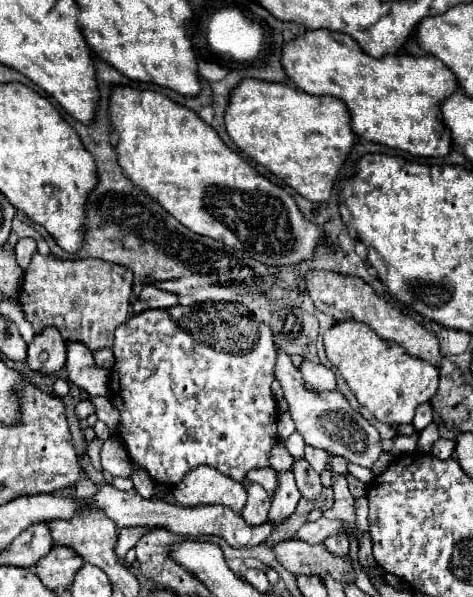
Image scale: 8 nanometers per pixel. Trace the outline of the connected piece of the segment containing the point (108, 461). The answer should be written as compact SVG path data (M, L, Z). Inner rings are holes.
M115 441L103 443L101 467L103 467L103 471L109 471L113 477L129 477L129 473L131 473L131 463L127 457L127 451Z

